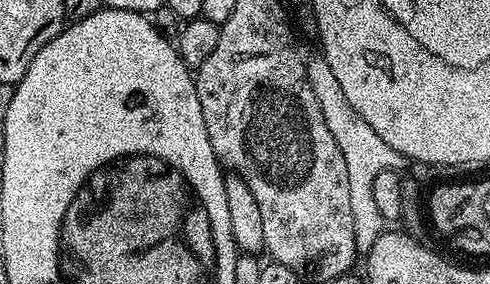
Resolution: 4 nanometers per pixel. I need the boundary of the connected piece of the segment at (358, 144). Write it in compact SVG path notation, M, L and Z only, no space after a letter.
M316 55L305 60L307 82L311 82L311 91L315 98L319 98L319 110L323 110L323 122L327 122L327 130L335 134L335 142L339 142L339 150L343 150L343 162L347 162L347 190L351 190L351 218L355 222L355 242L358 253L367 254L387 228L387 222L383 214L379 214L375 203L375 178L383 170L404 169L407 157L399 154L395 146L387 146L387 142L383 142L383 138L379 138L379 134L371 130L371 122L363 122L355 106L347 102L347 94L343 94L343 86L339 86L324 55Z

